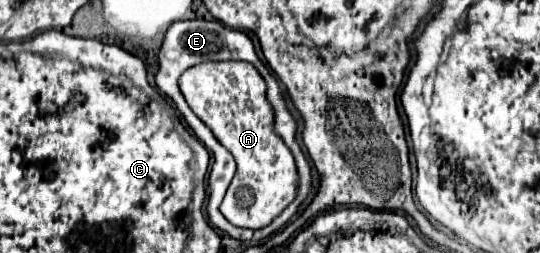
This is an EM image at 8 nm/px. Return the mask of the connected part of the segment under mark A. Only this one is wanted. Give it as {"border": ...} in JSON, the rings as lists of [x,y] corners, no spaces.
{"border":[[[203,62],[189,68],[181,76],[179,88],[187,104],[193,108],[193,112],[211,128],[215,138],[233,154],[237,162],[237,174],[225,194],[225,200],[221,204],[221,214],[225,214],[225,218],[239,228],[251,228],[251,230],[265,228],[297,196],[295,158],[289,152],[287,144],[281,140],[281,136],[275,136],[275,130],[273,130],[275,114],[273,114],[273,106],[269,106],[269,100],[265,96],[265,90],[267,90],[265,80],[257,72],[257,68],[249,62]]]}

